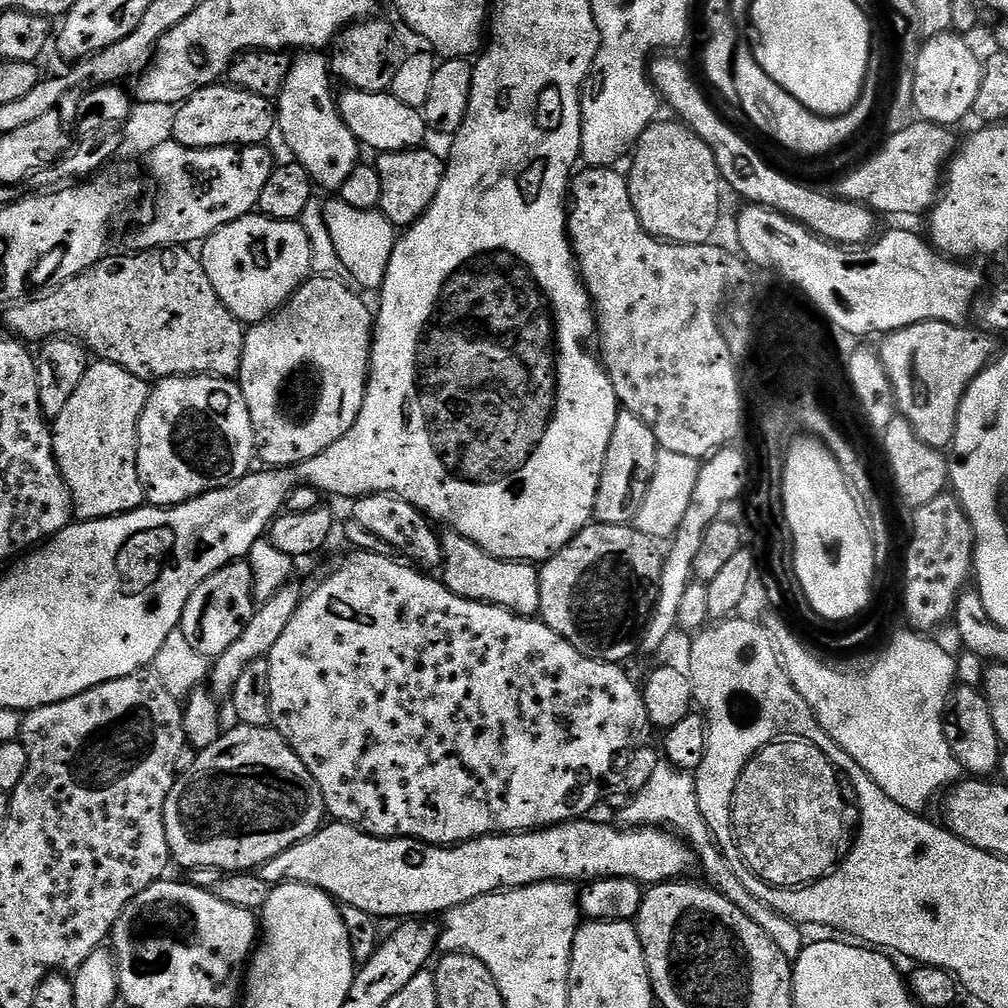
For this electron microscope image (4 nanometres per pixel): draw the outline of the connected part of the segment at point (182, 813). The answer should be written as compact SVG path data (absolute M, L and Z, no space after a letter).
M237 723L235 727L229 732L227 729L209 748L195 753L196 761L183 769L170 790L170 798L166 798L168 851L171 859L185 870L214 868L231 874L259 869L270 858L282 854L282 850L290 850L290 846L315 834L325 823L322 790L318 790L318 782L314 782L310 770L306 770L302 758L294 754L286 738L271 726L259 728Z

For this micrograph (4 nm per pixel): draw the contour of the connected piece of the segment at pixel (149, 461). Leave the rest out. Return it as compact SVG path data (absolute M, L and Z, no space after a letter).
M170 376L148 393L148 401L138 426L138 478L144 487L144 499L157 508L172 508L198 498L204 492L225 488L247 476L257 455L256 435L250 422L250 410L239 383L218 376Z

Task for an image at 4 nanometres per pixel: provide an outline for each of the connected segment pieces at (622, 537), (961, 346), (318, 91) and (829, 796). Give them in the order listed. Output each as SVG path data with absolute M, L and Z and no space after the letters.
M589 523L561 552L556 552L543 561L540 573L539 619L544 621L554 634L566 638L574 650L583 656L603 660L605 664L620 664L635 654L642 640L652 609L656 607L660 589L661 557L656 557L657 545L651 536L642 534L626 524Z
M927 320L918 322L909 328L903 328L897 332L887 333L878 347L878 355L886 374L892 383L892 399L899 415L931 448L947 449L954 438L954 430L958 422L958 410L970 382L978 378L978 374L988 364L991 364L997 355L997 337L987 330L979 327L961 326L959 324L947 324L941 320Z
M304 50L297 60L289 63L286 82L274 101L274 111L278 136L292 151L291 159L306 169L317 189L335 193L361 163L362 146L350 134L350 126L342 122L334 92L332 96L334 80L330 75L330 60L324 55L320 50Z
M785 738L775 740L772 744L765 746L748 763L746 770L742 770L742 778L738 778L738 786L734 790L732 829L736 835L736 845L742 854L744 865L754 874L758 874L758 878L770 882L770 886L778 886L779 888L800 888L804 884L813 884L816 880L821 880L823 876L833 871L842 856L842 848L840 852L840 839L844 836L844 796L840 793L840 784L842 788L842 780L838 775L838 769L829 762L826 754L822 754L822 750L818 750L818 746L814 746L809 740Z

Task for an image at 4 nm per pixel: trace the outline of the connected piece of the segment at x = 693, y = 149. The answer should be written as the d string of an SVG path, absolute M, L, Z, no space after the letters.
M675 119L663 120L653 122L641 134L631 153L632 169L626 172L630 202L638 214L638 222L642 222L642 226L657 240L667 240L669 244L707 244L715 237L712 235L720 224L722 181L716 159L710 146L690 131L687 124Z

